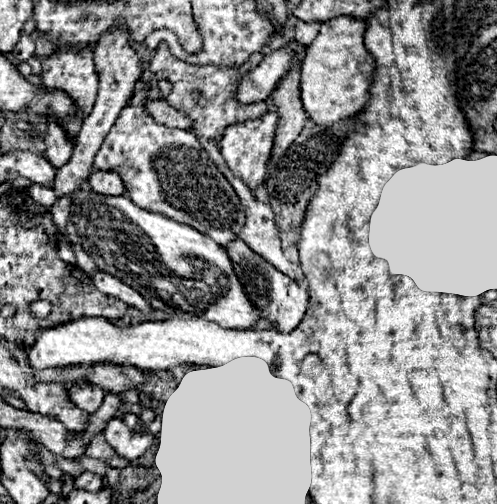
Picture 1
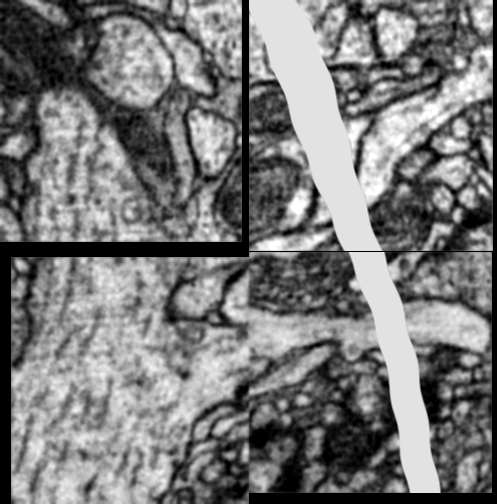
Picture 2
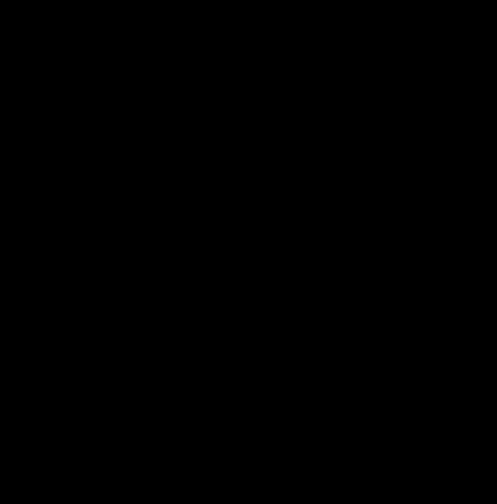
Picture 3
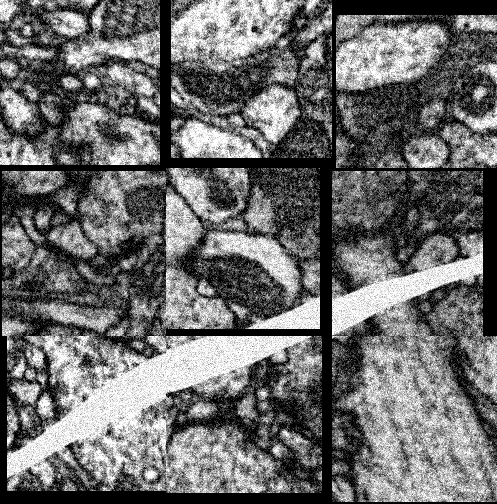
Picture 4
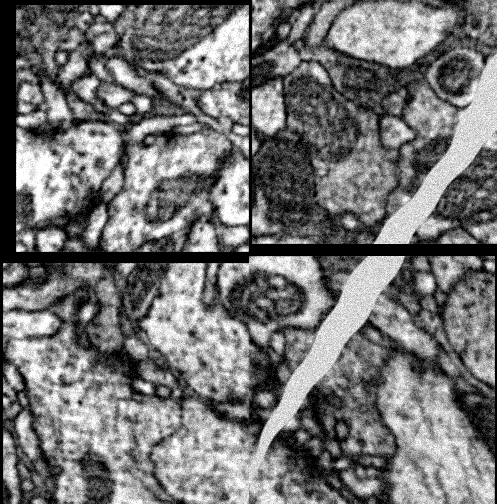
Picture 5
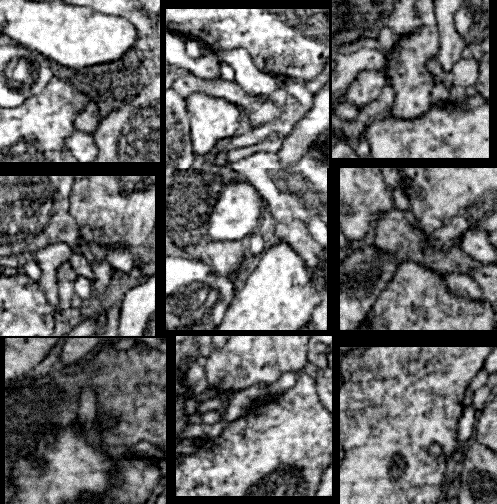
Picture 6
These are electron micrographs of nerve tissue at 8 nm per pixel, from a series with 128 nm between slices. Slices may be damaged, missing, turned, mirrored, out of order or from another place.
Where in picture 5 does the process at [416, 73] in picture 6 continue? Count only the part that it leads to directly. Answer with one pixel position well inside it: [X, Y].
[83, 112]

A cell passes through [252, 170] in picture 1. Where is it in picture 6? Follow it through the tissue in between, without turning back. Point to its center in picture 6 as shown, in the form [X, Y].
[212, 121]

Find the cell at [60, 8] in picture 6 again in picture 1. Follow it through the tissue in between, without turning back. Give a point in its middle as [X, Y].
[335, 77]

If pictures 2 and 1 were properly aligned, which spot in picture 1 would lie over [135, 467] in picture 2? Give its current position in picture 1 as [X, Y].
[344, 450]

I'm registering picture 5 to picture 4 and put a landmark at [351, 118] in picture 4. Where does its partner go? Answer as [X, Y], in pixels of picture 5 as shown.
[334, 92]

